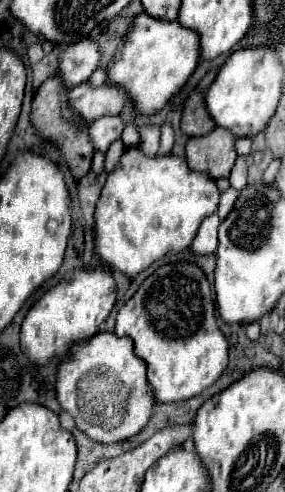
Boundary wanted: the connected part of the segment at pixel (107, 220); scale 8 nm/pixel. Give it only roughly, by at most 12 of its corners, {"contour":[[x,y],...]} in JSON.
{"contour":[[130,147],[96,205],[94,253],[134,277],[218,209],[184,157]]}

